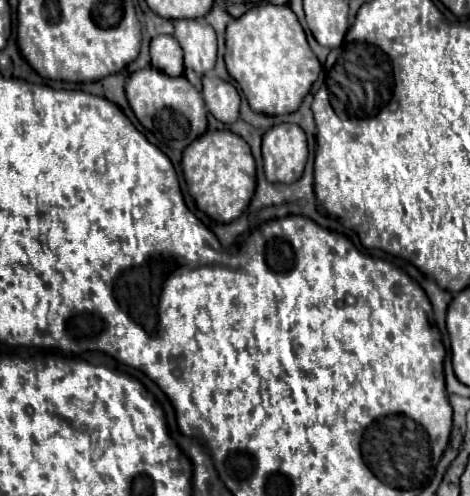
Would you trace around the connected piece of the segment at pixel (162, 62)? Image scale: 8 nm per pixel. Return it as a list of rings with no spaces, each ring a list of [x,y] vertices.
[[[159,34],[151,40],[151,66],[167,76],[183,74],[183,50],[171,34]]]

